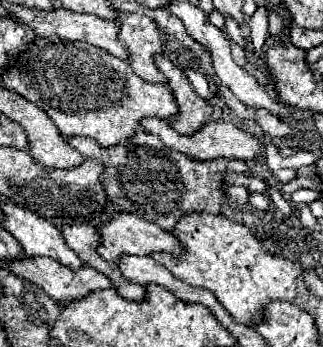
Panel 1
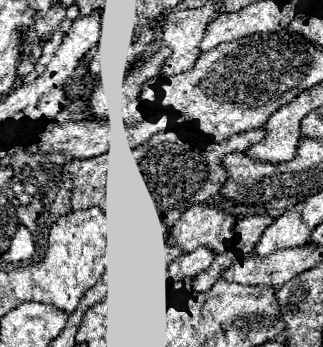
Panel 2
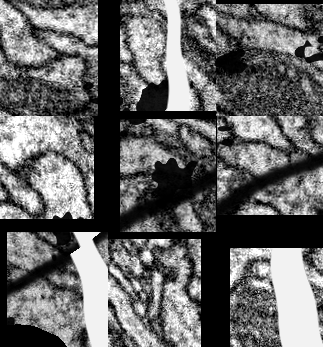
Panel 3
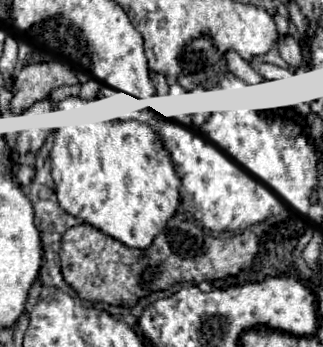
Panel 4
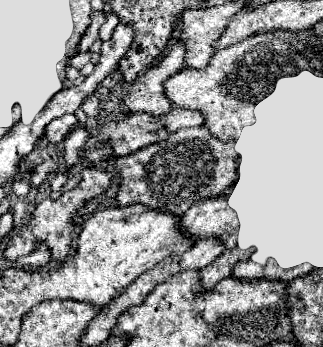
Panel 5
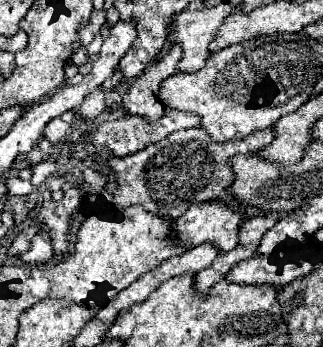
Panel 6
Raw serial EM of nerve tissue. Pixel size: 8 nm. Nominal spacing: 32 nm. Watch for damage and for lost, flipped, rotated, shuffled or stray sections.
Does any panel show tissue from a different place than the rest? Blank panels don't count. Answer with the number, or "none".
4

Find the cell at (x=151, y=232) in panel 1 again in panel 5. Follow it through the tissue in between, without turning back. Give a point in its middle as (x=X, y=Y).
(x=213, y=217)

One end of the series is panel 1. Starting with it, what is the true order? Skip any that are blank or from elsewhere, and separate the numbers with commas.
1, 3, 2, 6, 5

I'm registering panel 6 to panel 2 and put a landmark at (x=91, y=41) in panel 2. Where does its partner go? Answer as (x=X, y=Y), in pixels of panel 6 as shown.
(x=129, y=41)

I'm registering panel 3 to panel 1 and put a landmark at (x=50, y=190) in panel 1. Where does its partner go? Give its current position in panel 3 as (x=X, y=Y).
(x=32, y=91)

